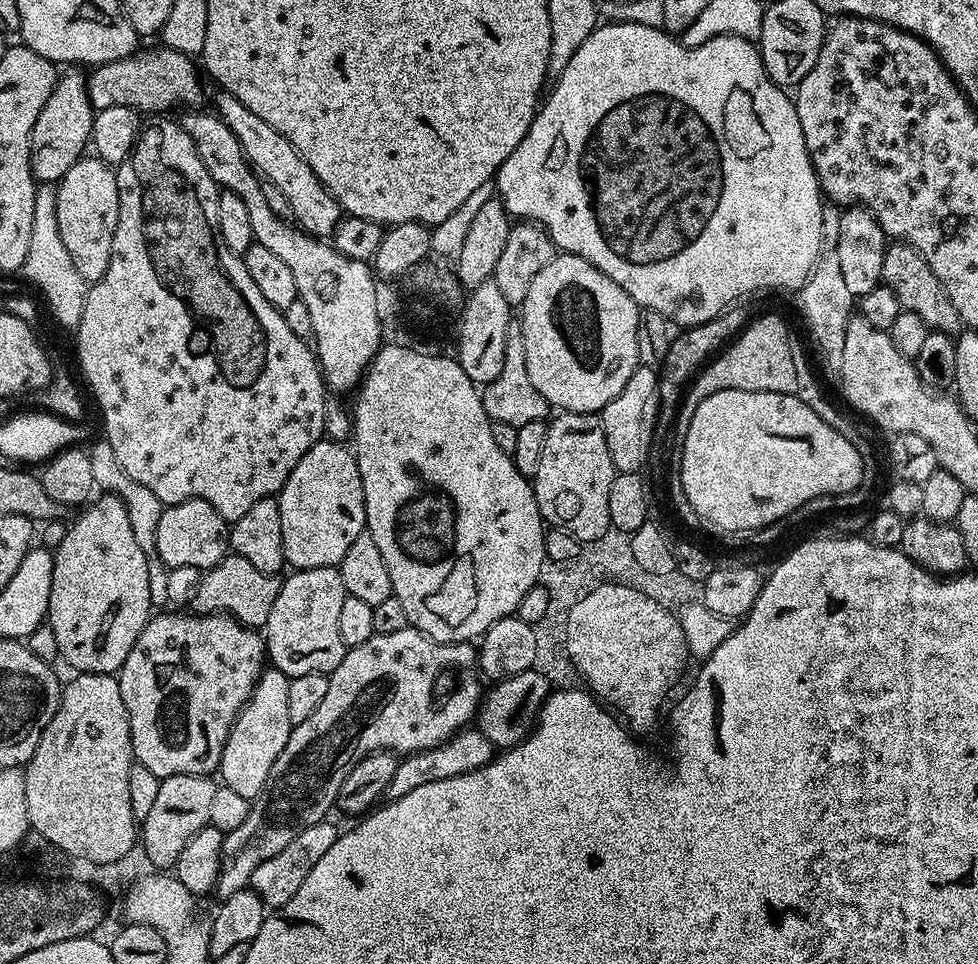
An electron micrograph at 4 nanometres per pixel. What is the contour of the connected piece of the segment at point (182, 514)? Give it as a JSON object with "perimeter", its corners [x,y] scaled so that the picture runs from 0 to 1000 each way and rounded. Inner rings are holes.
{"perimeter":[[[191,519],[173,523],[162,537],[158,576],[164,578],[164,582],[173,591],[180,589],[212,591],[234,576],[234,551],[234,540],[229,539],[227,533],[223,533],[219,525],[215,525],[215,521]]]}

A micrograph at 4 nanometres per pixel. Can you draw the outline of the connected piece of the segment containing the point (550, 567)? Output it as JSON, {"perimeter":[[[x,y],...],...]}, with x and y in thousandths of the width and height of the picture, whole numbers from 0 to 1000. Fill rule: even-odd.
{"perimeter":[[[623,547],[616,558],[600,561],[594,567],[591,579],[583,579],[583,583],[566,583],[560,581],[552,592],[550,605],[562,616],[562,629],[560,630],[560,639],[579,637],[599,616],[606,614],[612,606],[639,606],[642,610],[652,612],[661,616],[661,620],[669,620],[678,631],[694,633],[698,631],[699,618],[691,614],[691,602],[699,602],[701,595],[690,592],[685,595],[665,595],[665,591],[656,591],[648,579],[648,571],[644,571],[645,555],[641,552],[634,552],[628,547]]]}

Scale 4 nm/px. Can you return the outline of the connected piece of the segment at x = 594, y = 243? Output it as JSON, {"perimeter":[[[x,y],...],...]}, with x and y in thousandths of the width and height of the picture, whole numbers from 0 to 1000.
{"perimeter":[[[639,21],[618,23],[591,48],[587,60],[579,64],[579,73],[567,83],[569,88],[564,96],[563,91],[559,96],[560,105],[558,100],[551,109],[538,143],[530,147],[526,160],[513,168],[505,184],[509,206],[515,211],[520,224],[551,232],[574,262],[586,261],[599,268],[599,272],[611,276],[620,288],[632,293],[655,321],[677,326],[691,338],[726,334],[764,303],[777,303],[780,299],[817,301],[825,293],[838,269],[845,212],[824,156],[824,143],[820,143],[820,127],[816,127],[811,101],[785,80],[776,49],[770,43],[758,37],[731,37],[718,44],[718,48],[700,50],[678,28],[656,27]]]}

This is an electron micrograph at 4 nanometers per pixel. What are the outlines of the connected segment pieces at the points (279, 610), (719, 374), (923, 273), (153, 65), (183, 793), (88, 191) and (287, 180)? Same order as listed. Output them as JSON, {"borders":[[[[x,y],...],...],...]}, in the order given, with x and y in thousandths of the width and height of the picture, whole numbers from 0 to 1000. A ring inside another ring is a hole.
{"borders":[[[[343,588],[309,589],[298,595],[289,599],[276,641],[272,641],[268,652],[273,684],[277,692],[296,703],[305,699],[338,699],[354,675],[346,655],[348,630],[354,617],[350,600]]],[[[798,328],[766,331],[756,348],[735,368],[725,373],[702,399],[695,428],[691,432],[695,442],[702,442],[710,425],[714,425],[714,417],[722,417],[722,413],[726,413],[726,409],[734,409],[734,405],[771,405],[814,410],[816,391],[812,384],[812,370],[808,368],[807,348],[806,336]]],[[[923,251],[909,252],[906,266],[902,271],[903,294],[914,301],[921,321],[925,324],[934,324],[947,334],[947,338],[955,344],[962,344],[974,351],[982,348],[984,337],[980,322],[975,322],[975,313],[971,313],[971,305],[967,305],[967,297],[959,293],[955,280],[931,255]]],[[[158,49],[148,54],[140,52],[124,62],[99,66],[89,76],[90,101],[98,116],[109,114],[111,110],[129,110],[144,118],[168,118],[179,108],[203,109],[200,107],[209,100],[209,87],[204,84],[207,75],[201,63],[190,56],[182,56],[182,52]]],[[[178,803],[169,805],[162,815],[162,828],[153,844],[145,853],[145,880],[147,888],[156,896],[156,901],[172,902],[177,899],[190,879],[190,873],[202,861],[214,858],[215,839],[219,829],[219,820],[223,813],[216,804],[203,805],[202,803]]],[[[83,164],[56,192],[57,214],[59,220],[59,243],[63,243],[63,252],[67,255],[67,260],[72,262],[72,268],[76,271],[76,276],[80,284],[91,293],[103,290],[108,284],[108,276],[112,276],[112,263],[117,255],[117,239],[121,234],[121,218],[123,217],[123,206],[121,205],[121,189],[118,177],[101,164]]],[[[226,94],[224,99],[219,110],[220,115],[245,144],[245,150],[249,152],[249,163],[259,175],[273,190],[284,193],[284,197],[288,197],[292,210],[297,210],[299,228],[316,245],[338,246],[344,235],[348,233],[350,217],[348,211],[331,196],[321,176],[308,164],[305,156],[301,156],[301,151],[297,151],[297,147],[292,147],[292,143],[288,143],[284,135],[280,135],[280,131],[272,131],[272,127],[268,127],[264,118],[256,118],[256,114],[252,114],[252,110],[247,110],[247,106],[243,106],[243,102],[239,102],[234,95]]]]}

